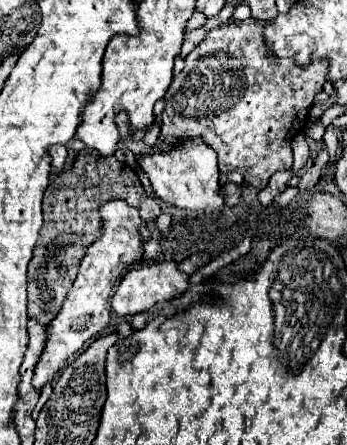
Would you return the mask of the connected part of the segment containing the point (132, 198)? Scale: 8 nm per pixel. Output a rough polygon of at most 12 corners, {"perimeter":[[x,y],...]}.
{"perimeter":[[74,152],[46,188],[28,266],[28,318],[48,326],[66,300],[100,206],[160,216],[124,162]]}

